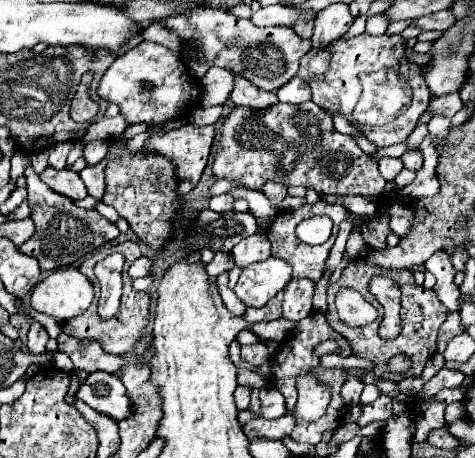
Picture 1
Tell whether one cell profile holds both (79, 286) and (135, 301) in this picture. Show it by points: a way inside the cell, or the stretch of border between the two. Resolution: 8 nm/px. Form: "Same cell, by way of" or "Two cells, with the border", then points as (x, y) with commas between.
Two cells, with the border (63, 323), (69, 321), (70, 319), (73, 319), (75, 316), (80, 316), (92, 304), (92, 301), (94, 299), (94, 285), (92, 283), (92, 280)

